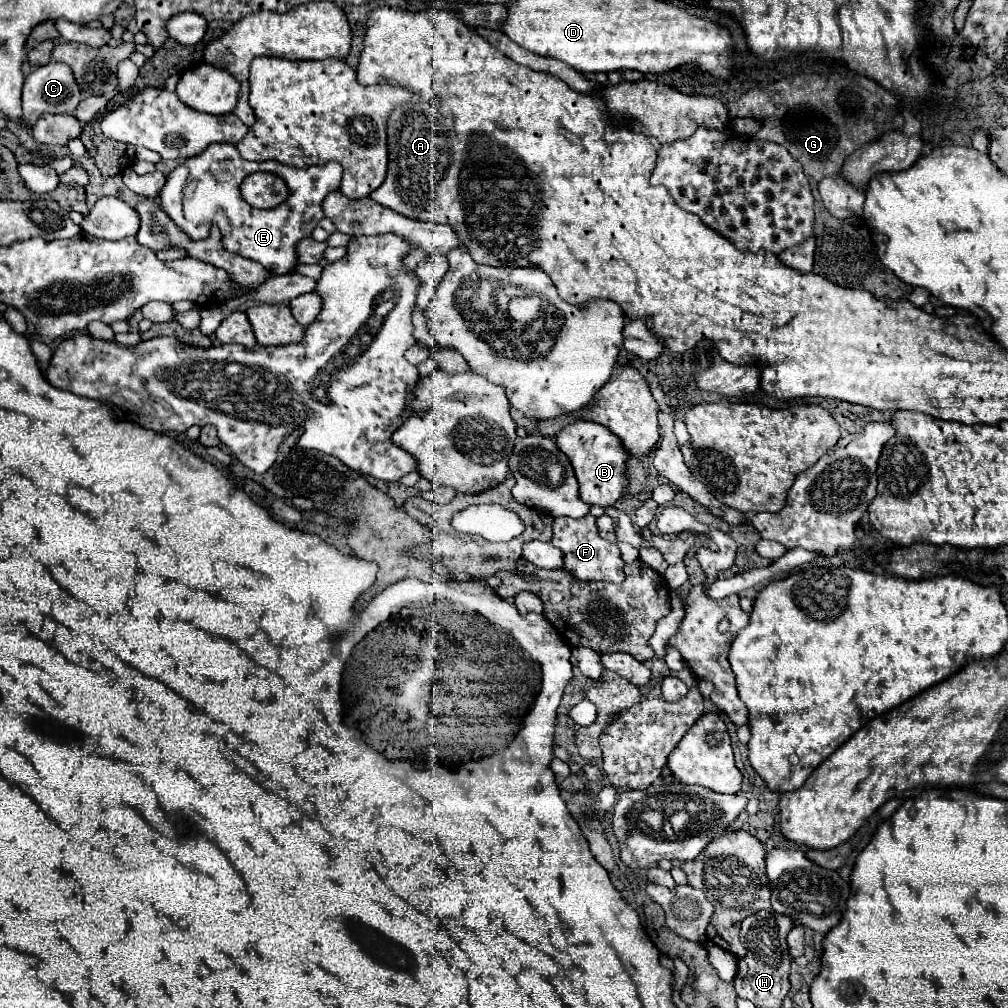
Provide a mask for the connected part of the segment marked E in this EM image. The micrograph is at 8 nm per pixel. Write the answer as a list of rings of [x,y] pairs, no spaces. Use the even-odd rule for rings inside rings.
[[[214,143],[200,155],[186,159],[168,175],[158,201],[168,217],[194,241],[206,239],[210,235],[210,227],[216,225],[222,233],[226,251],[258,261],[270,273],[284,275],[296,267],[296,243],[310,237],[316,223],[324,217],[322,199],[340,187],[340,179],[342,167],[336,161],[322,167],[296,169],[280,165],[278,161],[246,161],[240,157],[234,145]],[[258,171],[271,172],[285,180],[290,188],[290,197],[282,205],[272,209],[256,209],[244,201],[240,185],[248,175]]]

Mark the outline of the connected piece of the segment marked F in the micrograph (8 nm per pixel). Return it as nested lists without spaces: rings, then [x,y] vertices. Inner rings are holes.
[[[586,515],[582,519],[556,517],[550,543],[564,553],[564,569],[572,571],[572,575],[576,575],[576,579],[580,579],[580,581],[614,581],[614,583],[624,581],[624,571],[622,571],[624,563],[620,559],[620,549],[598,535],[596,519],[592,515]]]

